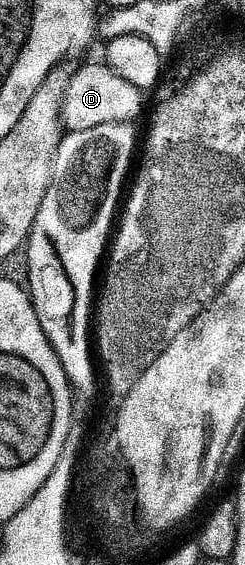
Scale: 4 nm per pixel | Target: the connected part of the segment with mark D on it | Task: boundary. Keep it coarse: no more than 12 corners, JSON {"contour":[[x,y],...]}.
{"contour":[[106,64],[62,91],[61,122],[77,134],[134,123],[144,91]]}

